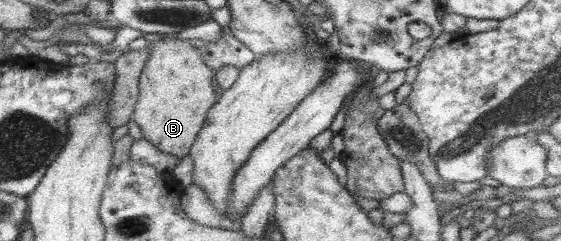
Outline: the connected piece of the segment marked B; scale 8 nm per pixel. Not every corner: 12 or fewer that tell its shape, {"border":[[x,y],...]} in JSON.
{"border":[[175,34],[148,41],[131,119],[180,160],[219,100]]}

